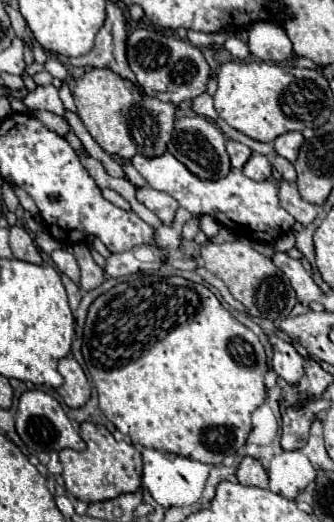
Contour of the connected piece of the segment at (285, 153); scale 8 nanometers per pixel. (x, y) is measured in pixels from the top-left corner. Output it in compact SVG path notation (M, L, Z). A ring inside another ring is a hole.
M285 133L285 135L281 135L281 137L275 139L275 151L277 151L281 157L285 157L287 161L295 163L297 151L299 151L299 147L303 145L303 141L305 141L305 139L303 139L301 133Z

